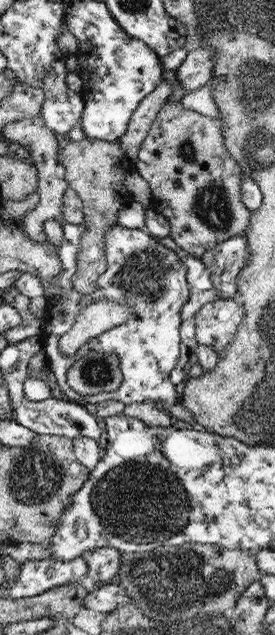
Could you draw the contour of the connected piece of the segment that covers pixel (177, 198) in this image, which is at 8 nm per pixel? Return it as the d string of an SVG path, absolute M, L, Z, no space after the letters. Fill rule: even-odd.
M176 101L175 103L167 102L165 106L157 113L151 128L148 130L147 136L141 143L138 150L138 160L131 165L139 174L148 182L151 189L153 199L148 208L153 209L158 214L167 218L170 225L170 238L172 238L185 252L198 258L202 258L208 250L220 244L224 240L236 237L238 234L243 234L249 228L249 223L252 222L252 211L244 205L243 201L243 170L240 163L232 156L232 152L227 149L224 142L224 133L219 123L208 115L199 114L197 111L189 110L183 105L183 102Z

